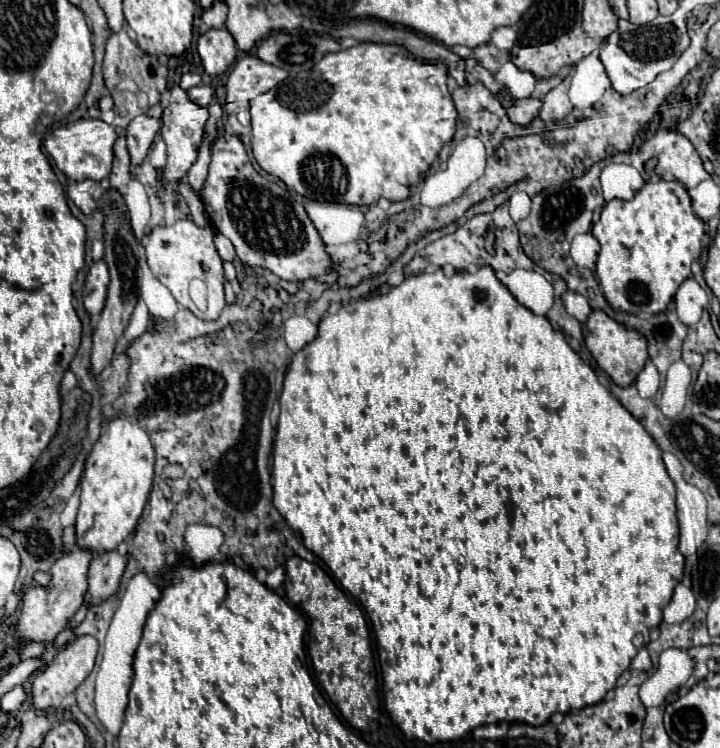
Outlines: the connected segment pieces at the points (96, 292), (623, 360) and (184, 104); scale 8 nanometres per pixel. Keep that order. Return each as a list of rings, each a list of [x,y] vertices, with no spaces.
[[[97,260],[89,268],[89,276],[85,282],[85,308],[89,314],[97,314],[103,310],[107,286],[109,286],[107,264],[103,260]]]
[[[593,310],[589,320],[585,322],[583,334],[585,334],[585,344],[591,350],[593,358],[597,360],[599,368],[603,368],[617,386],[631,386],[635,382],[637,374],[645,368],[645,362],[649,360],[645,336],[641,332],[627,328],[625,324],[609,318],[603,310]]]
[[[179,78],[173,80],[173,86],[169,90],[169,98],[167,98],[167,106],[163,110],[163,128],[161,128],[161,136],[167,144],[167,166],[163,170],[163,178],[165,182],[171,182],[171,184],[177,184],[185,174],[187,170],[195,164],[197,160],[197,150],[199,150],[199,144],[203,140],[203,130],[205,130],[205,122],[209,118],[209,112],[205,106],[197,106],[187,90],[183,90],[179,86]]]

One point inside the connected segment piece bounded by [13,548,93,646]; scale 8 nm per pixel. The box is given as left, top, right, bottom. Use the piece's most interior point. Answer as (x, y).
(46, 610)

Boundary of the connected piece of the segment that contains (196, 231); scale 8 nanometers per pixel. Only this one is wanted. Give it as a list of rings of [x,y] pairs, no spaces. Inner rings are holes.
[[[177,220],[173,226],[155,226],[149,234],[141,238],[141,244],[145,248],[147,256],[147,266],[159,278],[159,282],[173,294],[173,298],[189,308],[195,316],[203,320],[217,320],[223,306],[225,306],[225,296],[223,296],[223,264],[217,254],[217,248],[213,244],[213,230],[211,226],[197,226],[193,220]],[[193,280],[203,280],[207,288],[207,306],[205,310],[197,308],[195,302],[191,300],[191,282]]]

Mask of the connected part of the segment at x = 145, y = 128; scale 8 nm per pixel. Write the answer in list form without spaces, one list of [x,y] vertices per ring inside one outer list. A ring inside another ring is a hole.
[[[145,114],[137,116],[127,126],[127,150],[129,150],[133,166],[139,166],[145,160],[145,156],[147,156],[147,152],[149,152],[149,148],[153,144],[153,138],[159,132],[159,128],[161,128],[159,120],[149,118]]]

